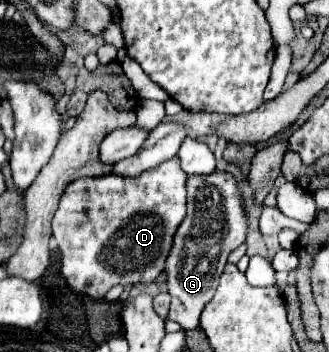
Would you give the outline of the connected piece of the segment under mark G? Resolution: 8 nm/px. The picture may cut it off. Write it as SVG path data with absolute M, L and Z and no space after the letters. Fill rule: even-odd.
M212 172L206 176L188 176L188 214L174 234L174 242L166 260L166 286L172 296L168 320L174 320L182 330L194 330L202 308L216 292L218 278L224 270L228 254L238 248L248 234L248 212L238 182L228 172Z

